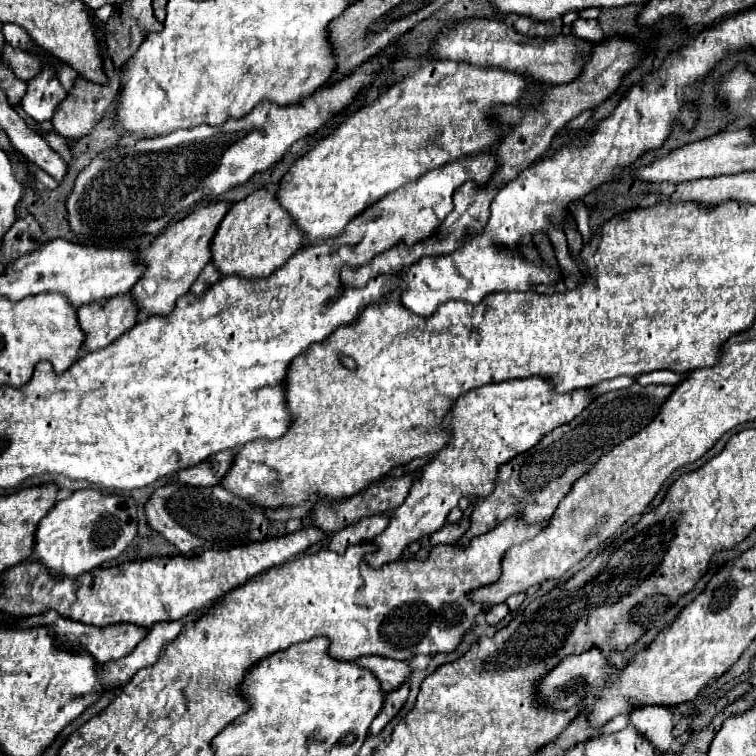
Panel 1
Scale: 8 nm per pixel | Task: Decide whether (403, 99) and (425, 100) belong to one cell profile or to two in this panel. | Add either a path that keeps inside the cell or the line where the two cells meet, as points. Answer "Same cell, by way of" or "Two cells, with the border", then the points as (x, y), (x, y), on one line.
Same cell, by way of (414, 98)

